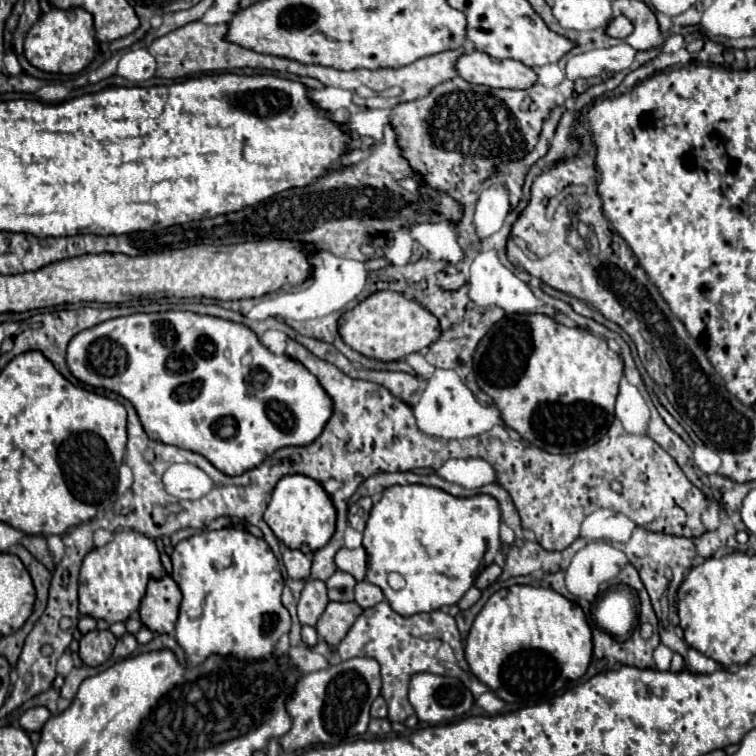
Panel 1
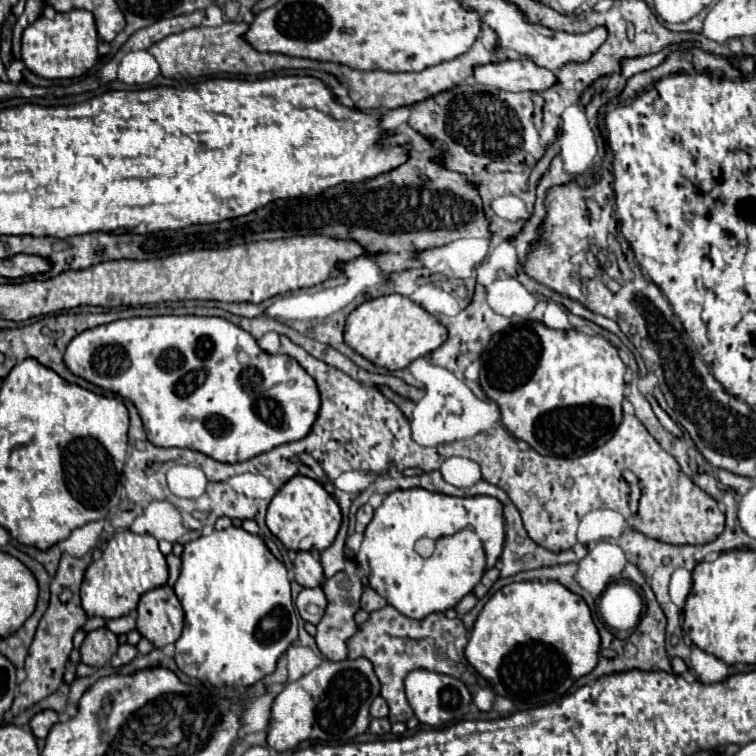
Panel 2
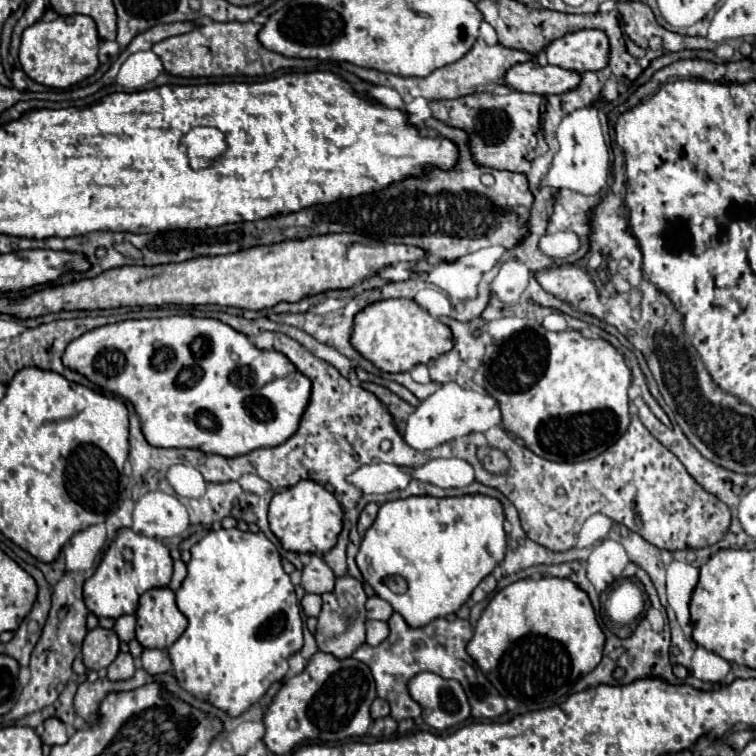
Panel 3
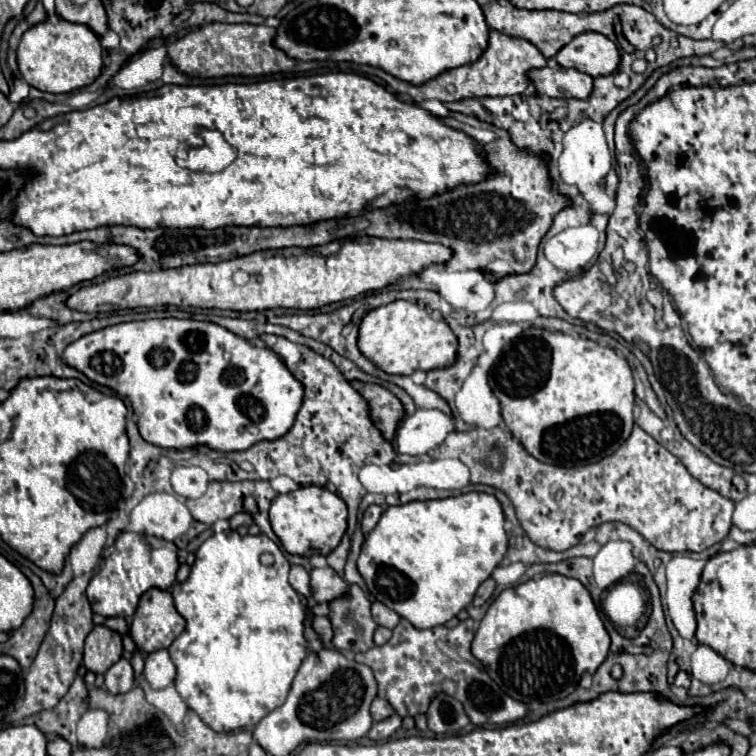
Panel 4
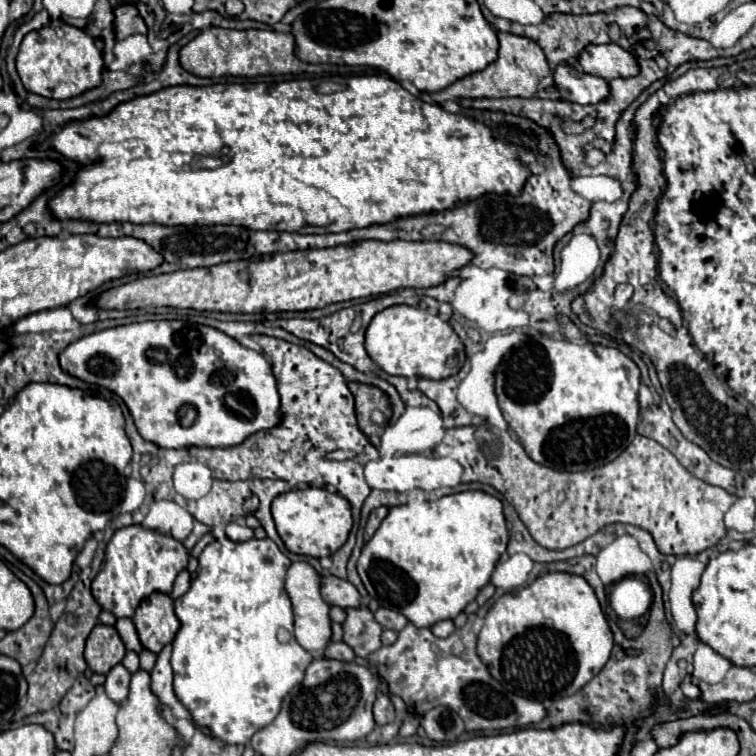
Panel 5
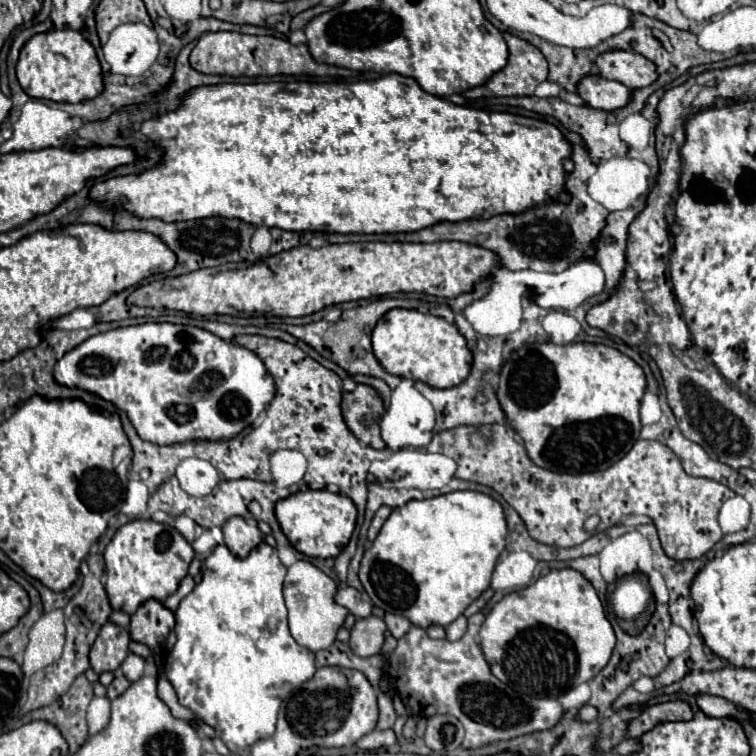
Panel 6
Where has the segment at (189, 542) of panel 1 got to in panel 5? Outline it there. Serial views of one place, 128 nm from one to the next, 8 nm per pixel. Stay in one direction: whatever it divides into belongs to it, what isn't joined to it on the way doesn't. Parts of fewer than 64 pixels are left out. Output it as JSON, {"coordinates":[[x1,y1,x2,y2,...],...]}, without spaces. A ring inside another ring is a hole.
{"coordinates":[[220,538,208,544,198,560,200,564,190,590,176,600,180,630,174,636,170,660,174,670,174,692,198,726,208,726,214,736,226,744,246,746,260,728,276,718,282,698,304,680,304,668,312,662,312,654,292,636,292,606,284,590,284,576,290,560,270,538,252,538,248,542],[280,630,290,634,288,642,278,640]]}

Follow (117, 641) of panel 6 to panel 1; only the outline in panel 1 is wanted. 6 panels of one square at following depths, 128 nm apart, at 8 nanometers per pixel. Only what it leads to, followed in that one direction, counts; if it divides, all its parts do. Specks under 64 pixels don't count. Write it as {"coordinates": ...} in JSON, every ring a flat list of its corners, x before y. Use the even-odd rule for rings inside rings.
{"coordinates":[[92,630,80,640,80,658,86,666,104,664,116,646,116,638,110,630]]}

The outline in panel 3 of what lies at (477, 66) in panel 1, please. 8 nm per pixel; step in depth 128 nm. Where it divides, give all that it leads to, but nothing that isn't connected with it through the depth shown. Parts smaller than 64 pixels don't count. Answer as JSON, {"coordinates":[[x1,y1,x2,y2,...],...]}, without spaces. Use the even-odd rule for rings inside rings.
{"coordinates":[[534,62,516,64,508,70,504,84,518,92,534,94,564,94,572,88,578,88,580,74,574,70,564,70,560,66,540,66]]}

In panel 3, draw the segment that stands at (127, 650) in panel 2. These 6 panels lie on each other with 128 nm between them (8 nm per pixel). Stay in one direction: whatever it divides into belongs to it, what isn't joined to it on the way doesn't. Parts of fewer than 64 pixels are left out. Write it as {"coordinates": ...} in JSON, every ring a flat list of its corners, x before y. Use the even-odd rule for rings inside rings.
{"coordinates":[[118,654,118,658,108,666,106,674,108,674,108,680,130,680,136,672,136,664,134,664,134,658,130,654]]}

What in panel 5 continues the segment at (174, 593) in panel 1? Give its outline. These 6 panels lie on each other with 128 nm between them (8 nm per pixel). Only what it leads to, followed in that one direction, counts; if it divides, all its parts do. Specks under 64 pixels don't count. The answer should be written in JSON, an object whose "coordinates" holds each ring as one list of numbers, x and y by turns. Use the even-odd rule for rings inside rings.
{"coordinates":[[154,592,146,600,140,602,136,614,132,616,138,638,142,646,154,654,158,654,180,628,180,620,174,614,174,602,168,594]]}

